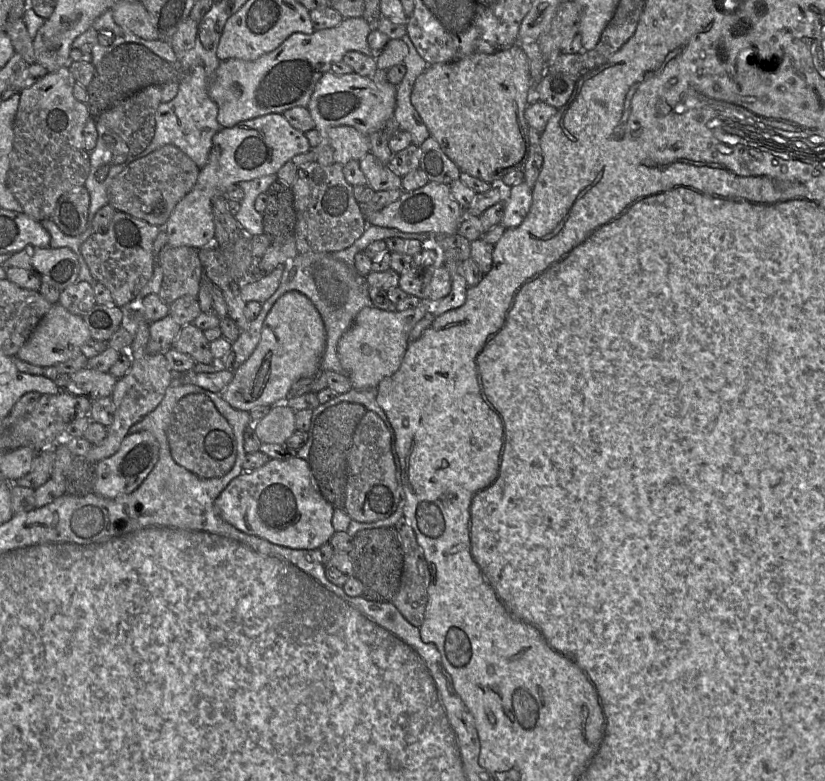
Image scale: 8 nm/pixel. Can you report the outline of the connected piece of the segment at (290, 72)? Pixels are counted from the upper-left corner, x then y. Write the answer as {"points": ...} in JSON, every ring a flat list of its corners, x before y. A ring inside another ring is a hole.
{"points":[[362,17,346,18,333,28,314,31,309,35,294,33,274,51,262,55,255,61,242,59,221,61,208,86,208,94,218,106,217,122,222,128,232,128,240,122,267,114,282,114,294,107,307,108,319,79,325,73,330,72,333,64,342,61,348,51,357,51,367,56,378,57,380,52,372,51,368,45,368,35,373,29,375,28]]}

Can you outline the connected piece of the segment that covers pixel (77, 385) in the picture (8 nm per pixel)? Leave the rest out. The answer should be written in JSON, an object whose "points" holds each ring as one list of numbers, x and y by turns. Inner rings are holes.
{"points":[[85,368,74,373,60,374,57,386,76,396,85,396,90,401,111,397,118,379,109,372]]}

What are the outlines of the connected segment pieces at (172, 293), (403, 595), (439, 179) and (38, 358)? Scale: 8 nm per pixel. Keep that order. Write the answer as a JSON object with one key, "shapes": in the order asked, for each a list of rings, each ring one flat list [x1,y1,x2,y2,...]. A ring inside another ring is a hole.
{"shapes":[[[166,244,158,256,163,281,159,296,170,305,183,296,198,296,203,281,203,267,196,249]],[[401,518,395,528,401,538,404,562,400,587,392,603,410,624,420,629,428,601,430,572,411,525]],[[429,136,419,148,419,167,425,172,429,181,449,185,460,179,460,169,442,151,435,138]],[[56,303,39,321,17,352,16,357,37,366,55,366,77,356,81,346,90,339,92,338,83,317,70,313,66,308]]]}

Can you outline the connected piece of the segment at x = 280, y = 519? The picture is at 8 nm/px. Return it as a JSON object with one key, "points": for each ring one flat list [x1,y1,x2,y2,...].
{"points":[[296,457,287,460,270,459,253,472,242,473,217,497,215,508,226,522,240,531,288,548,319,549,329,543,335,533,332,523,334,508,321,494,308,463]]}

